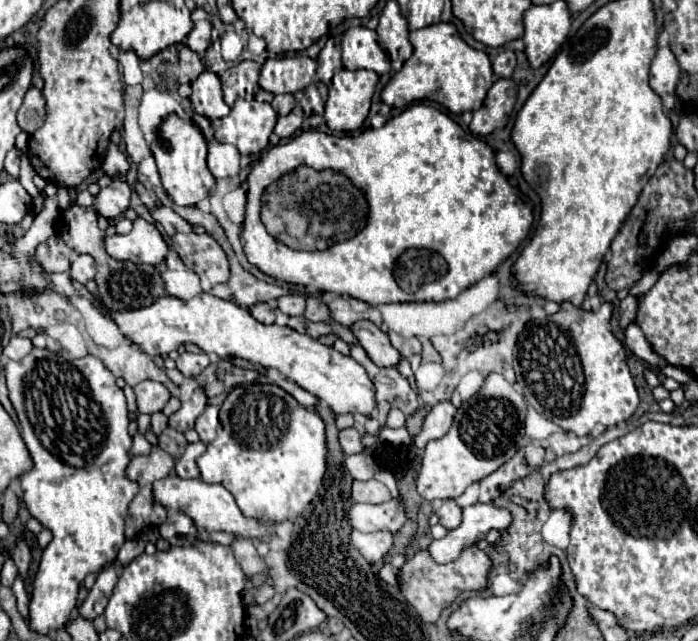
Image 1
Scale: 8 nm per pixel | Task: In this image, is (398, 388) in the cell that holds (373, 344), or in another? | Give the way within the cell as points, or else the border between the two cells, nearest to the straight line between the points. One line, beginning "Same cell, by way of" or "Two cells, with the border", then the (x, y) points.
Two cells, with the border (358, 344), (361, 344), (361, 347), (365, 349), (367, 355), (373, 360), (373, 363), (376, 363), (379, 367), (398, 369)

